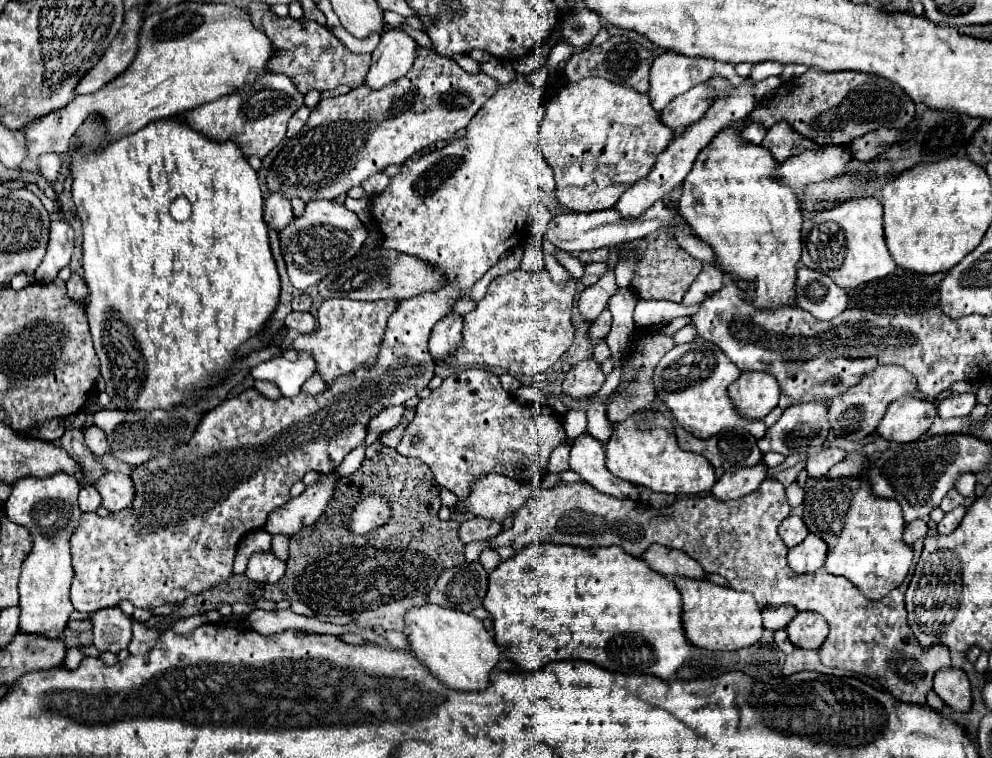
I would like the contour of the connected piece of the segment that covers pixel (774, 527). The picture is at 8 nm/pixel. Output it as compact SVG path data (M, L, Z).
M766 478L756 490L738 498L736 502L714 502L712 496L704 496L704 498L682 498L674 502L672 506L664 506L664 508L652 508L646 504L640 504L638 500L602 494L586 482L570 482L570 484L558 482L552 488L538 488L536 494L520 508L520 512L516 512L514 526L510 530L500 532L496 538L488 540L486 548L496 550L500 546L512 546L514 550L522 550L524 546L530 546L530 544L550 542L550 544L570 544L570 546L580 546L580 548L620 546L626 554L632 554L632 556L640 556L650 544L662 544L668 548L682 550L690 558L694 558L704 570L724 576L734 590L744 590L744 592L754 594L760 608L792 604L796 610L812 610L812 612L822 614L830 626L830 634L818 650L824 666L842 668L848 672L884 680L884 688L892 696L900 698L902 702L926 704L926 692L932 688L932 676L940 668L950 666L950 650L944 644L932 644L924 648L916 640L906 620L904 594L900 590L892 590L892 594L888 594L880 602L874 602L874 600L864 598L864 594L856 586L852 586L850 580L832 576L826 570L818 570L814 574L792 572L792 568L786 562L788 548L778 536L778 526L782 524L784 518L790 516L790 512L792 508L788 504L784 484L772 478Z

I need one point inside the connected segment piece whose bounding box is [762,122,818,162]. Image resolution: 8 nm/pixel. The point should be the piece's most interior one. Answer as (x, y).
(783, 142)

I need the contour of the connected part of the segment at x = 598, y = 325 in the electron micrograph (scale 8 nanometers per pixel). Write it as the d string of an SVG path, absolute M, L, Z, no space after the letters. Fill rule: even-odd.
M604 310L600 314L600 318L590 326L590 336L592 338L606 338L606 334L610 332L610 326L612 326L612 314L610 314L610 310Z

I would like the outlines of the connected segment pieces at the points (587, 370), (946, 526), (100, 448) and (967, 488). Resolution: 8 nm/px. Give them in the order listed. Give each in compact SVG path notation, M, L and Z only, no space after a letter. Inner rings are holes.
M584 360L584 362L578 362L574 364L568 372L566 372L566 378L562 382L562 396L570 396L572 400L590 400L596 396L596 392L602 388L606 376L604 372L600 370L600 366L594 362L594 360Z
M958 506L958 508L954 508L952 512L944 514L944 518L938 522L938 532L940 532L940 534L950 534L950 532L954 532L954 530L958 528L964 512L966 512L966 508L964 508L964 506Z
M88 426L84 434L86 434L86 446L88 446L96 456L104 456L104 454L108 454L106 434L104 434L98 426Z
M964 474L964 476L956 482L956 490L958 490L964 498L972 498L972 496L974 496L974 484L976 484L974 474Z

